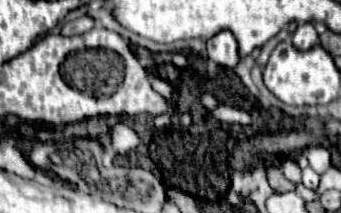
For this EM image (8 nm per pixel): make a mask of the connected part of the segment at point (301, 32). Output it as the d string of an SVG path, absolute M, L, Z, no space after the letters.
M301 24L295 30L291 42L293 42L293 46L297 50L311 50L313 46L319 44L319 36L317 36L317 32L315 32L315 28L311 24Z

